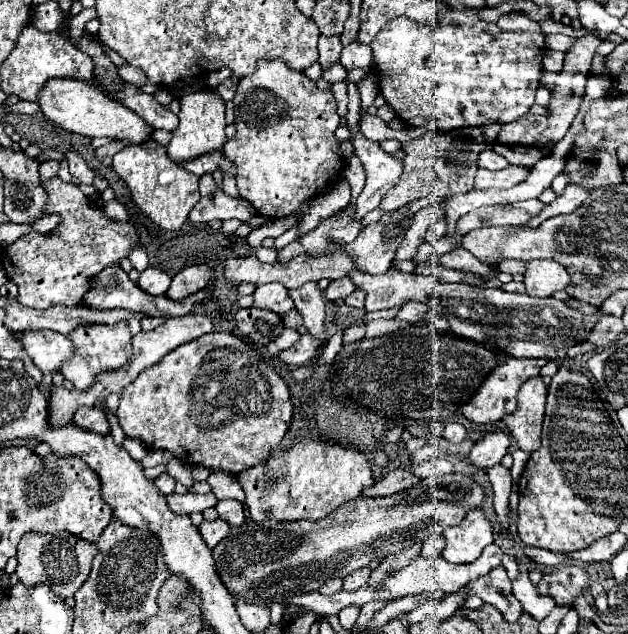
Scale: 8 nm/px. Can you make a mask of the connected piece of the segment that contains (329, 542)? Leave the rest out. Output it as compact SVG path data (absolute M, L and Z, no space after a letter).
M452 473L442 479L424 479L412 489L394 493L390 497L358 497L350 503L340 505L322 521L244 521L240 529L234 529L228 537L224 537L214 549L214 567L226 585L228 593L250 601L254 605L284 603L288 597L298 593L316 591L322 587L326 579L346 577L348 573L368 567L374 559L382 559L388 553L396 553L400 549L410 547L412 543L422 543L432 533L442 533L446 525L458 525L470 509L480 509L486 499L486 491L472 477L462 473Z

